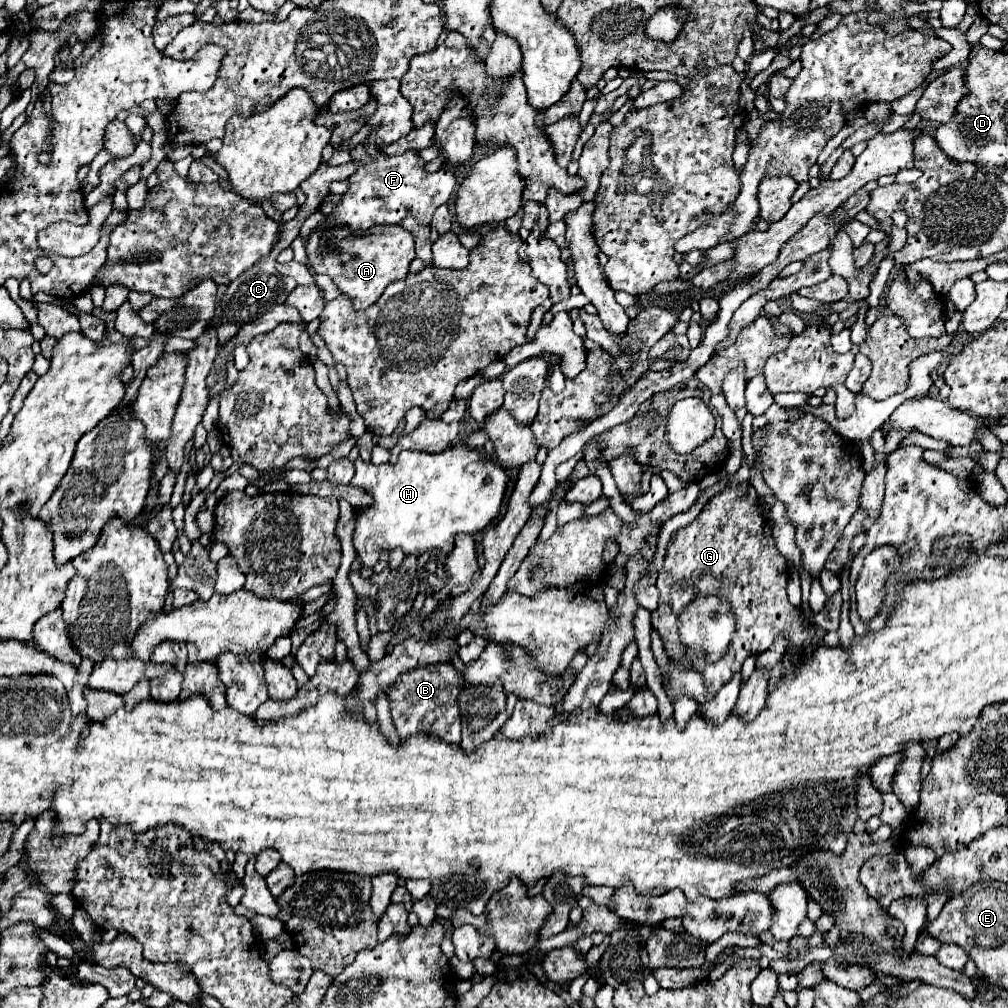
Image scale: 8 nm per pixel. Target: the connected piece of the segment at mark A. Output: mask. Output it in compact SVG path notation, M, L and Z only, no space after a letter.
M379 225L371 231L359 231L359 235L349 235L349 231L343 227L331 227L331 231L329 231L329 227L319 227L307 239L305 249L307 249L313 271L321 273L321 275L329 275L333 279L333 283L341 289L341 293L345 293L349 299L353 299L355 311L367 309L371 303L375 303L375 299L379 299L379 295L385 291L385 287L389 283L407 277L409 265L415 259L415 239L401 225Z

